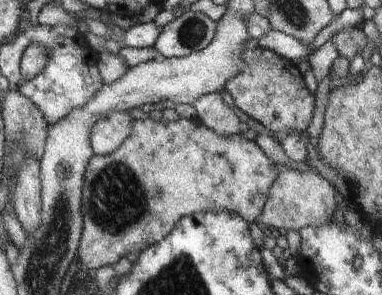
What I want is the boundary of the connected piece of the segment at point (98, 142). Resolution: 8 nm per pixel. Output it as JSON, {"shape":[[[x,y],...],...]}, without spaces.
{"shape":[[[110,110],[90,132],[90,145],[95,155],[110,155],[132,133],[133,118],[127,111]]]}

